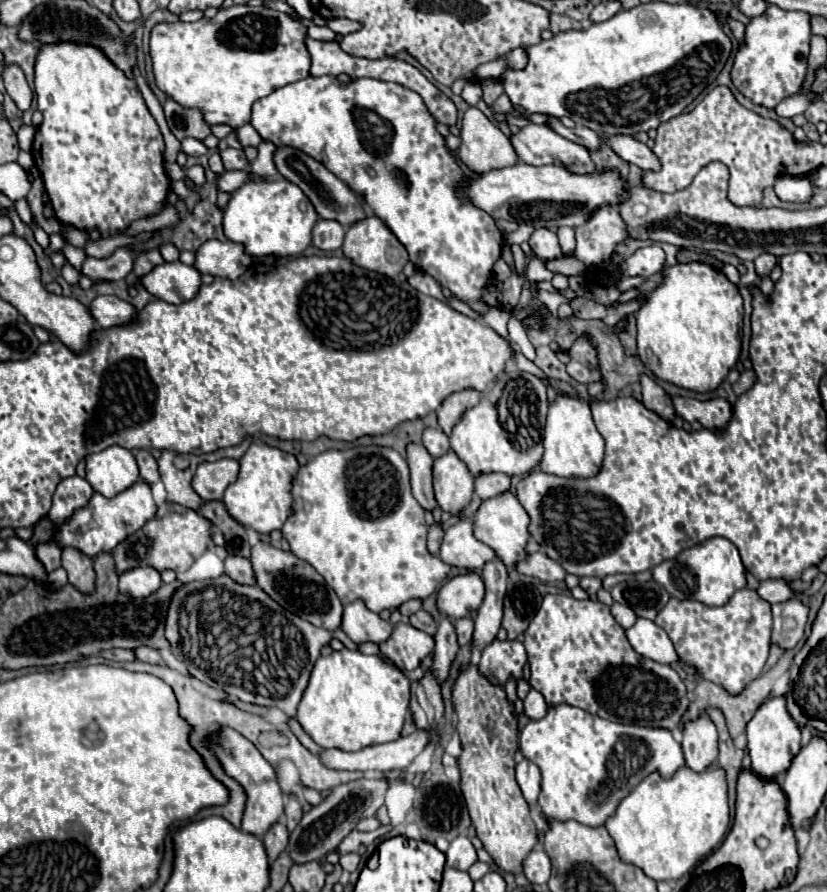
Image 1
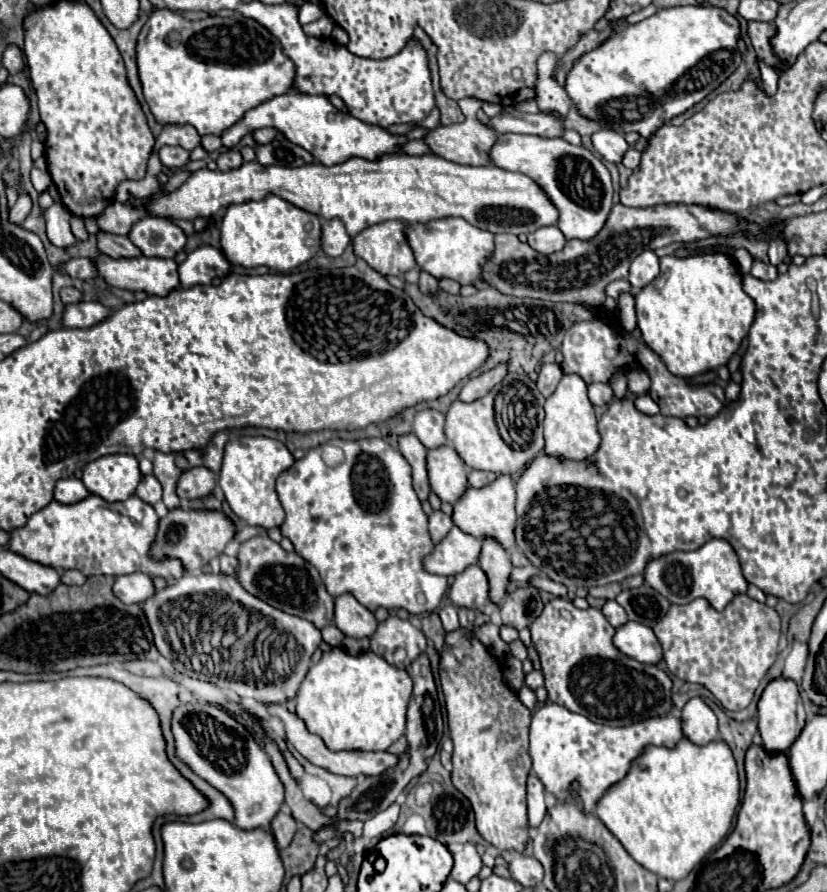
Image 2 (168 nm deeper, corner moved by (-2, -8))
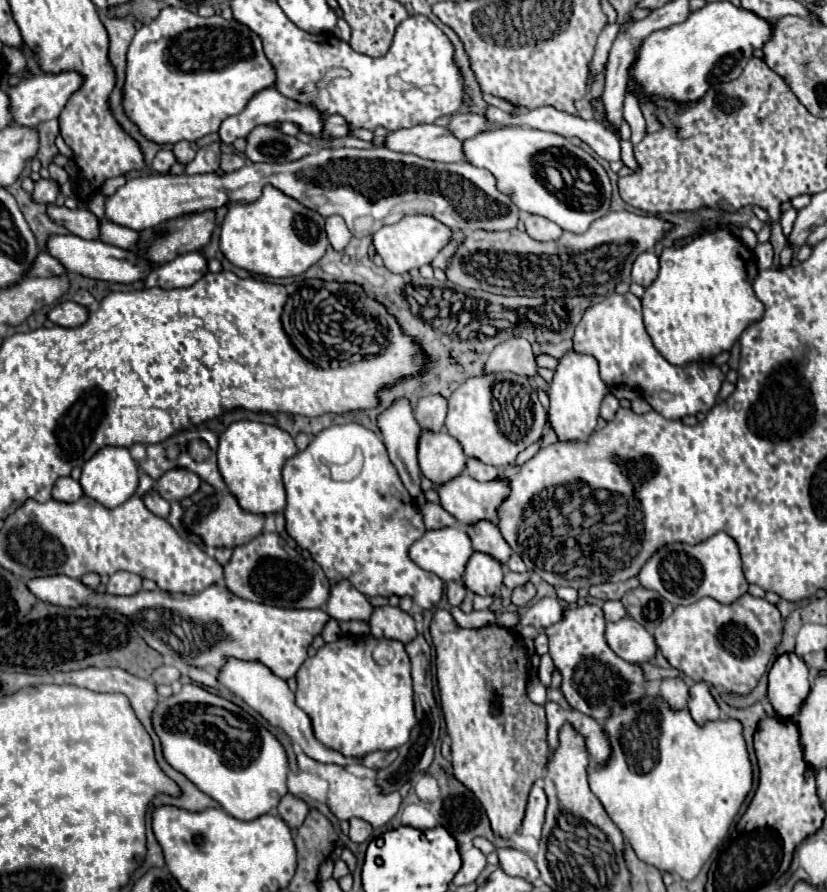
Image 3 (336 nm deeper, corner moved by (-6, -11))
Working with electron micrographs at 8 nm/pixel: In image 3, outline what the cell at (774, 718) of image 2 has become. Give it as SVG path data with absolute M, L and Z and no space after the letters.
M796 654L780 656L768 676L768 700L778 720L794 720L810 692L810 672Z

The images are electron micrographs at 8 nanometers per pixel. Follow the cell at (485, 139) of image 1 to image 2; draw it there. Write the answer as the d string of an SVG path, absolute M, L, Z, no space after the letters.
M466 97L466 99L460 99L458 105L464 111L466 121L464 123L452 123L452 125L438 125L436 129L428 131L424 141L428 143L432 153L436 153L438 157L444 157L444 159L448 159L452 163L488 165L488 149L492 147L492 141L496 141L496 133L492 133L492 129L488 129L484 123L480 123L476 119L476 109L480 109L482 103L478 99Z

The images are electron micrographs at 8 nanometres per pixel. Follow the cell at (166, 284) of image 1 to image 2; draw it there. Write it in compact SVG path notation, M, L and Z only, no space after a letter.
M100 253L98 257L92 259L98 275L114 287L128 289L128 291L146 291L148 295L164 295L172 289L178 287L178 277L176 277L176 261L174 259L162 259L162 257L118 257L112 259L110 255Z

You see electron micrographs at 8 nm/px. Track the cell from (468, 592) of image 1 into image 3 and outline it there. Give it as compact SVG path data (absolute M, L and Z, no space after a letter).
M474 552L466 564L464 586L478 596L496 594L502 586L502 576L504 576L504 570L500 562L496 562L488 554Z

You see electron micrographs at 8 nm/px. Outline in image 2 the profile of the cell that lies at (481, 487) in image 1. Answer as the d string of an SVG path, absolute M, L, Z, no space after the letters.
M472 469L472 471L468 473L468 483L470 483L470 485L476 485L476 487L480 487L480 485L488 485L488 483L494 481L494 479L496 479L496 475L490 473L490 471Z

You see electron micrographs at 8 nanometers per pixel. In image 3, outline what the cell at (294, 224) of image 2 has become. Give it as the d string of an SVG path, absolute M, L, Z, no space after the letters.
M266 186L262 190L260 200L252 202L252 204L232 204L228 208L228 214L220 226L220 250L222 254L238 268L244 268L248 272L254 274L262 274L262 276L270 276L270 278L288 278L288 276L300 276L302 272L306 272L312 264L316 264L326 248L328 248L328 238L326 238L326 230L324 230L324 218L302 206L300 202L296 202L294 198L286 196L284 192L280 192L274 186Z

